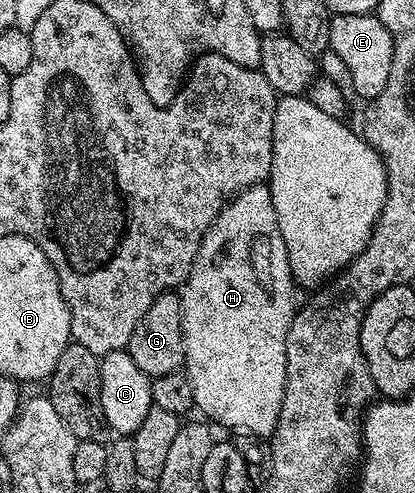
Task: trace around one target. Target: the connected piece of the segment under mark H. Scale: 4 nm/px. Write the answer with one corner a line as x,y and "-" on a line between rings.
270,184
240,189
204,233
193,267
181,286
183,369
193,387
195,409
203,412
208,422
256,439
270,438
275,432
287,382
287,336
297,308
295,292

